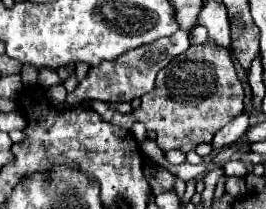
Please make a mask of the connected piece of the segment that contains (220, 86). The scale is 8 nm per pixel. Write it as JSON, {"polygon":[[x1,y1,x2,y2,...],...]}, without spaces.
{"polygon":[[208,41,204,45,190,45,186,53,174,57,168,67,158,73,154,91,142,97,142,105,134,113,122,115,100,101,92,101,92,109,100,113,104,121,124,129,130,129,136,121,144,123,148,131,156,131,158,145,164,153,170,149,188,153,200,143,210,143,218,129,244,111,244,91,228,49]]}

